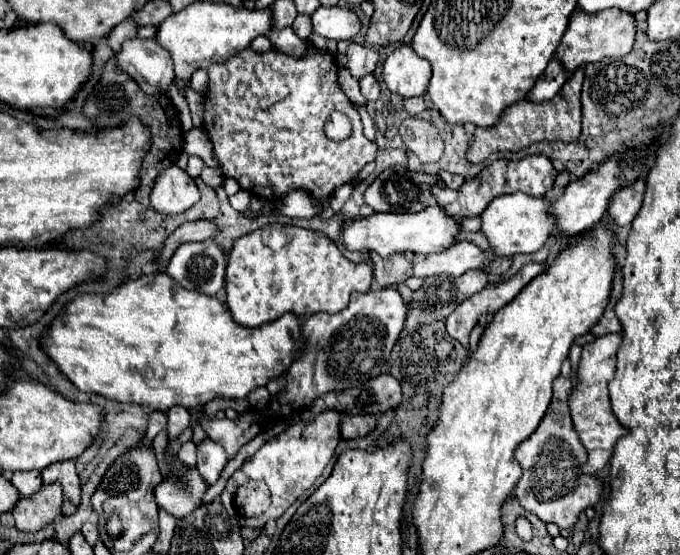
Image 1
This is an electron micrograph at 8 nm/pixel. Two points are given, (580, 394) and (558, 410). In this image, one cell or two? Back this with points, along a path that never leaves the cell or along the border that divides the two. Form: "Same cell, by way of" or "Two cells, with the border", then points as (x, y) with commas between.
Two cells, with the border (574, 386), (569, 395), (569, 409), (577, 437), (582, 441), (586, 451), (587, 460), (582, 466), (582, 472), (592, 476), (595, 475)

